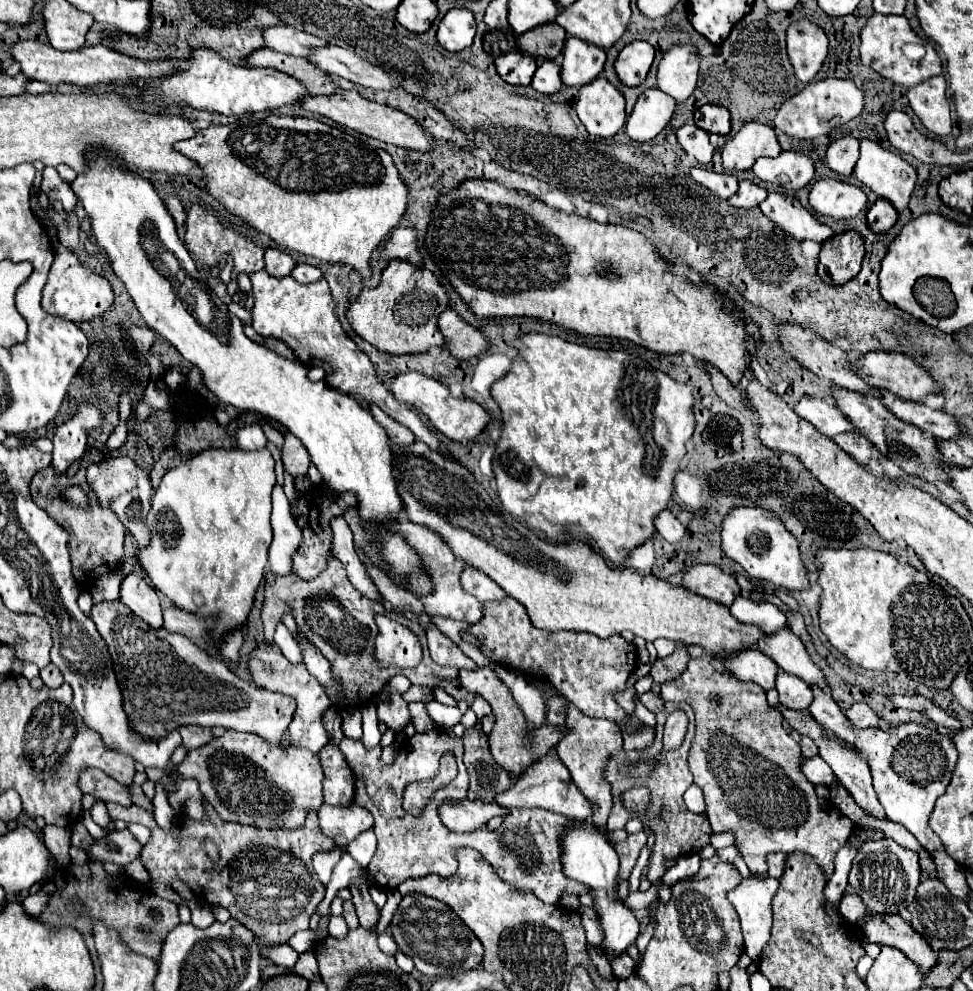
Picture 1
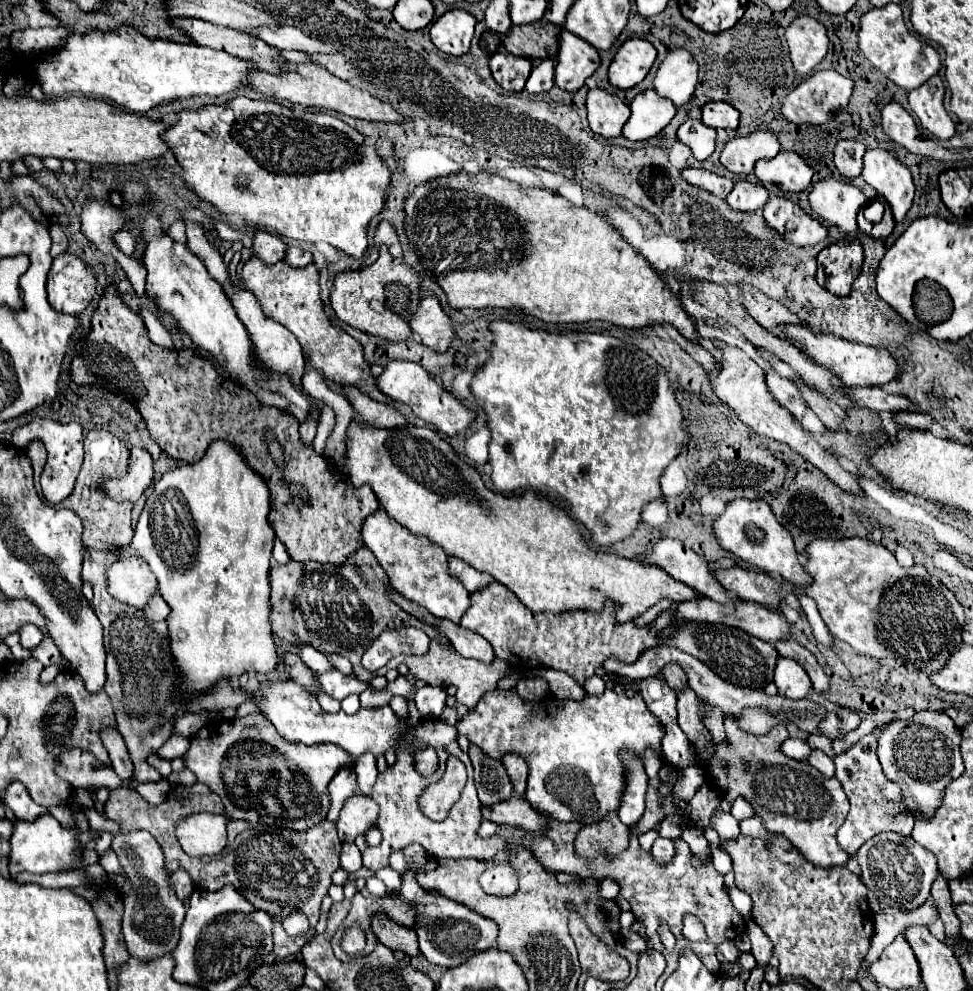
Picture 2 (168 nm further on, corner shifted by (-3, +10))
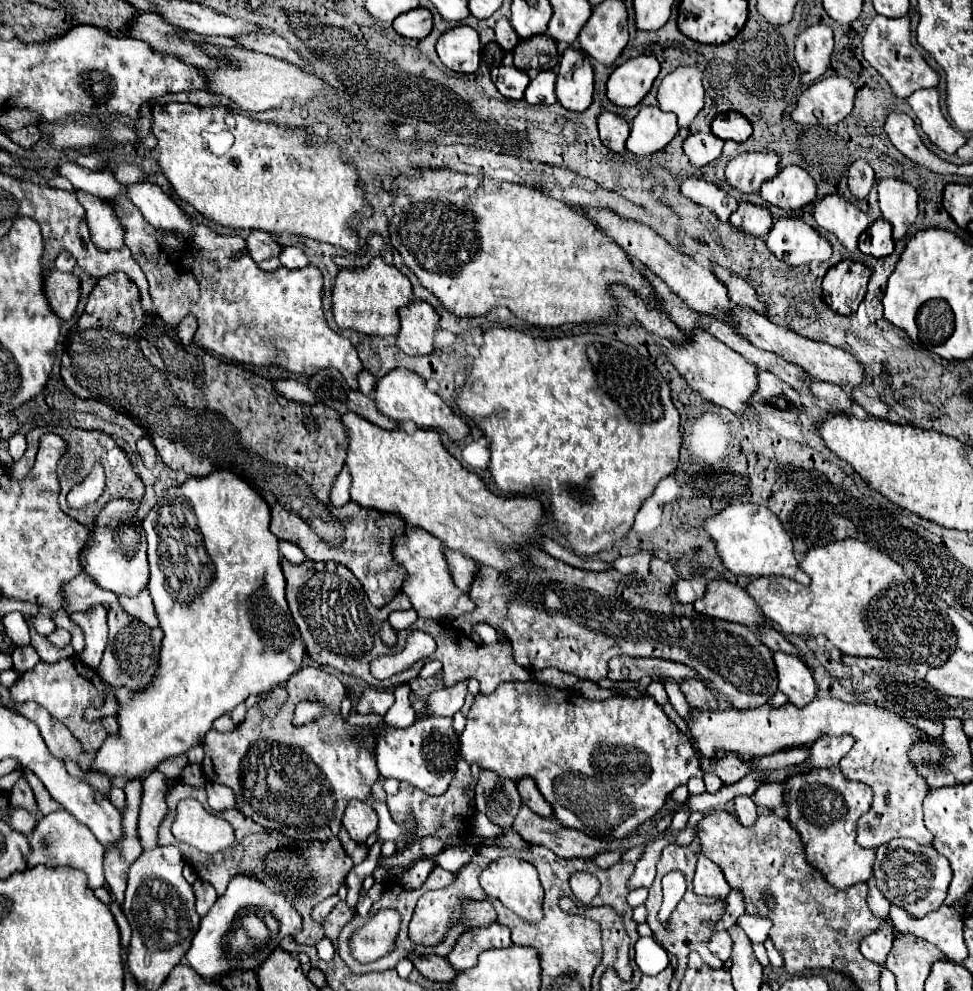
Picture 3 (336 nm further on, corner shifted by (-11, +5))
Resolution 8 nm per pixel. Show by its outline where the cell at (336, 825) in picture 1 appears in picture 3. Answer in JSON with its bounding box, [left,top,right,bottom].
[343,799,377,843]

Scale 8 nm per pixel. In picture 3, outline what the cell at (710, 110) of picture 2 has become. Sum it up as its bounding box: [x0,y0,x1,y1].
[713,111,751,141]

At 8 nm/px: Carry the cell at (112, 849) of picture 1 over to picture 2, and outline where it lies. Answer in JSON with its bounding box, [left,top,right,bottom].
[111,830,185,960]

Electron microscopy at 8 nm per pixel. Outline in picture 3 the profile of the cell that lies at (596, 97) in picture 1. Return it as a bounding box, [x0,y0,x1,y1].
[599,113,629,153]

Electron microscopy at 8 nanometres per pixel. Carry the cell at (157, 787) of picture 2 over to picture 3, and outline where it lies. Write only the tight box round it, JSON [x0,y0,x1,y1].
[137,771,169,851]

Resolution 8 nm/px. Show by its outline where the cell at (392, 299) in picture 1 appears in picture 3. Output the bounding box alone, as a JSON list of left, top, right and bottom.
[331,257,413,335]

